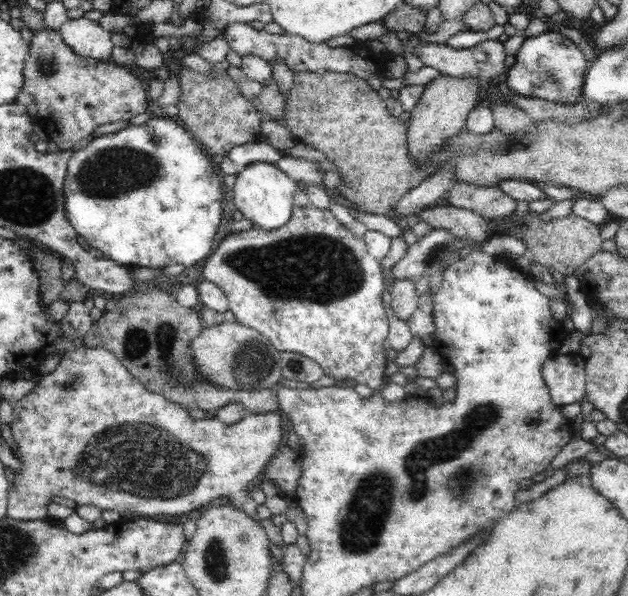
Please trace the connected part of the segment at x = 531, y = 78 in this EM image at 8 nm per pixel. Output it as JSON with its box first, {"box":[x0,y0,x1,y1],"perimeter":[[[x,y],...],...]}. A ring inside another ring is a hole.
{"box":[505,31,589,103],"perimeter":[[[547,31],[537,37],[525,39],[517,53],[517,63],[505,73],[505,85],[523,97],[537,97],[545,103],[583,103],[583,77],[587,75],[589,63],[571,39],[557,31]]]}

